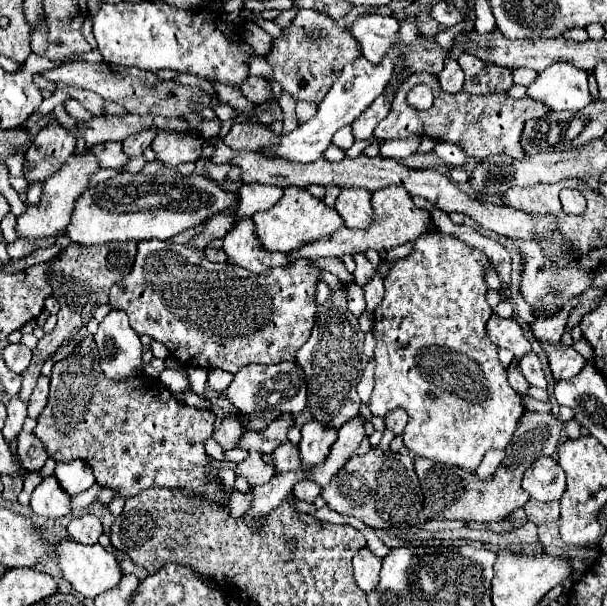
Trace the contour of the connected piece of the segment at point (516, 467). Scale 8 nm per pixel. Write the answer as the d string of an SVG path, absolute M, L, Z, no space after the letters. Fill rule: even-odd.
M525 411L525 415L519 421L517 431L513 433L513 441L505 449L505 459L499 465L495 479L489 483L479 481L477 473L463 473L463 469L449 469L447 465L433 465L433 461L425 461L423 457L415 457L415 471L421 481L421 489L425 495L425 515L429 519L437 521L501 521L507 515L511 515L517 507L523 507L527 503L527 493L521 487L523 473L527 467L539 459L545 451L545 457L551 457L555 453L555 447L559 445L563 423L553 417L551 413L533 413Z

